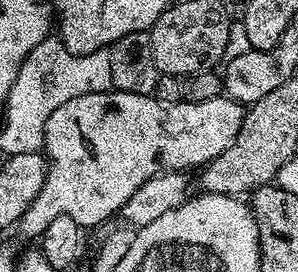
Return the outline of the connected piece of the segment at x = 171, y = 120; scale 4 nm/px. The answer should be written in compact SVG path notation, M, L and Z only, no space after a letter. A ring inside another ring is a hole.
M114 89L75 96L66 100L66 104L58 104L58 108L50 112L50 120L46 120L44 129L42 153L48 159L46 184L42 184L42 192L38 192L34 204L26 208L18 230L36 240L57 216L70 216L70 220L78 225L91 228L106 221L111 214L119 215L126 200L130 200L130 196L134 196L134 192L138 192L138 188L142 188L142 184L155 174L166 174L169 170L184 172L189 169L187 166L203 168L222 156L222 152L234 144L242 128L244 112L245 107L241 103L227 96L201 102L181 100L167 106L150 94Z

